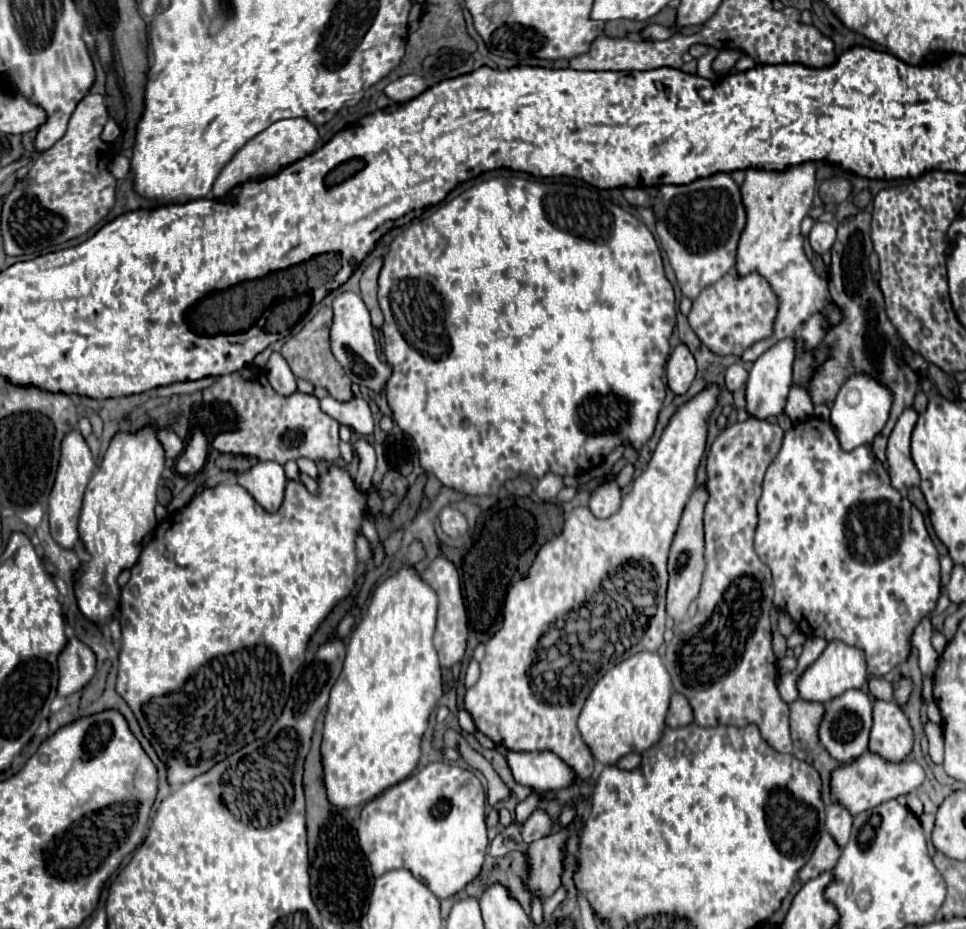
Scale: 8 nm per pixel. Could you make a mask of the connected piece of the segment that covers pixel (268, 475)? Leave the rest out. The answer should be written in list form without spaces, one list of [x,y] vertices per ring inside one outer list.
[[[259,462],[247,472],[237,474],[237,484],[241,484],[269,512],[281,506],[285,482],[287,476],[277,462]]]

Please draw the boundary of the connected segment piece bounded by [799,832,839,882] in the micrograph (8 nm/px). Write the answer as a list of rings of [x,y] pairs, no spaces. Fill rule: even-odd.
[[[821,832],[819,844],[815,846],[809,862],[799,870],[799,878],[805,882],[805,880],[815,878],[815,874],[833,870],[837,860],[839,860],[839,846],[835,846],[835,842],[831,842],[831,836],[827,832]]]

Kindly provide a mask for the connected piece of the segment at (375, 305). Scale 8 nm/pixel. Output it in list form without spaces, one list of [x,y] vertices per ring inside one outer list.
[[[375,258],[365,268],[365,272],[361,276],[361,298],[363,298],[363,302],[371,314],[371,322],[373,322],[375,330],[381,330],[381,326],[383,326],[383,314],[381,314],[379,302],[377,302],[377,276],[379,276],[381,264],[383,264],[383,260]]]

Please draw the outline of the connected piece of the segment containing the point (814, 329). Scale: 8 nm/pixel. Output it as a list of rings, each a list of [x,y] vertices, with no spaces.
[[[821,312],[811,314],[811,316],[803,322],[803,326],[801,326],[801,330],[799,330],[801,338],[805,340],[805,348],[815,348],[815,346],[823,340],[825,330],[827,330],[827,322],[825,322],[823,314],[821,314]]]

